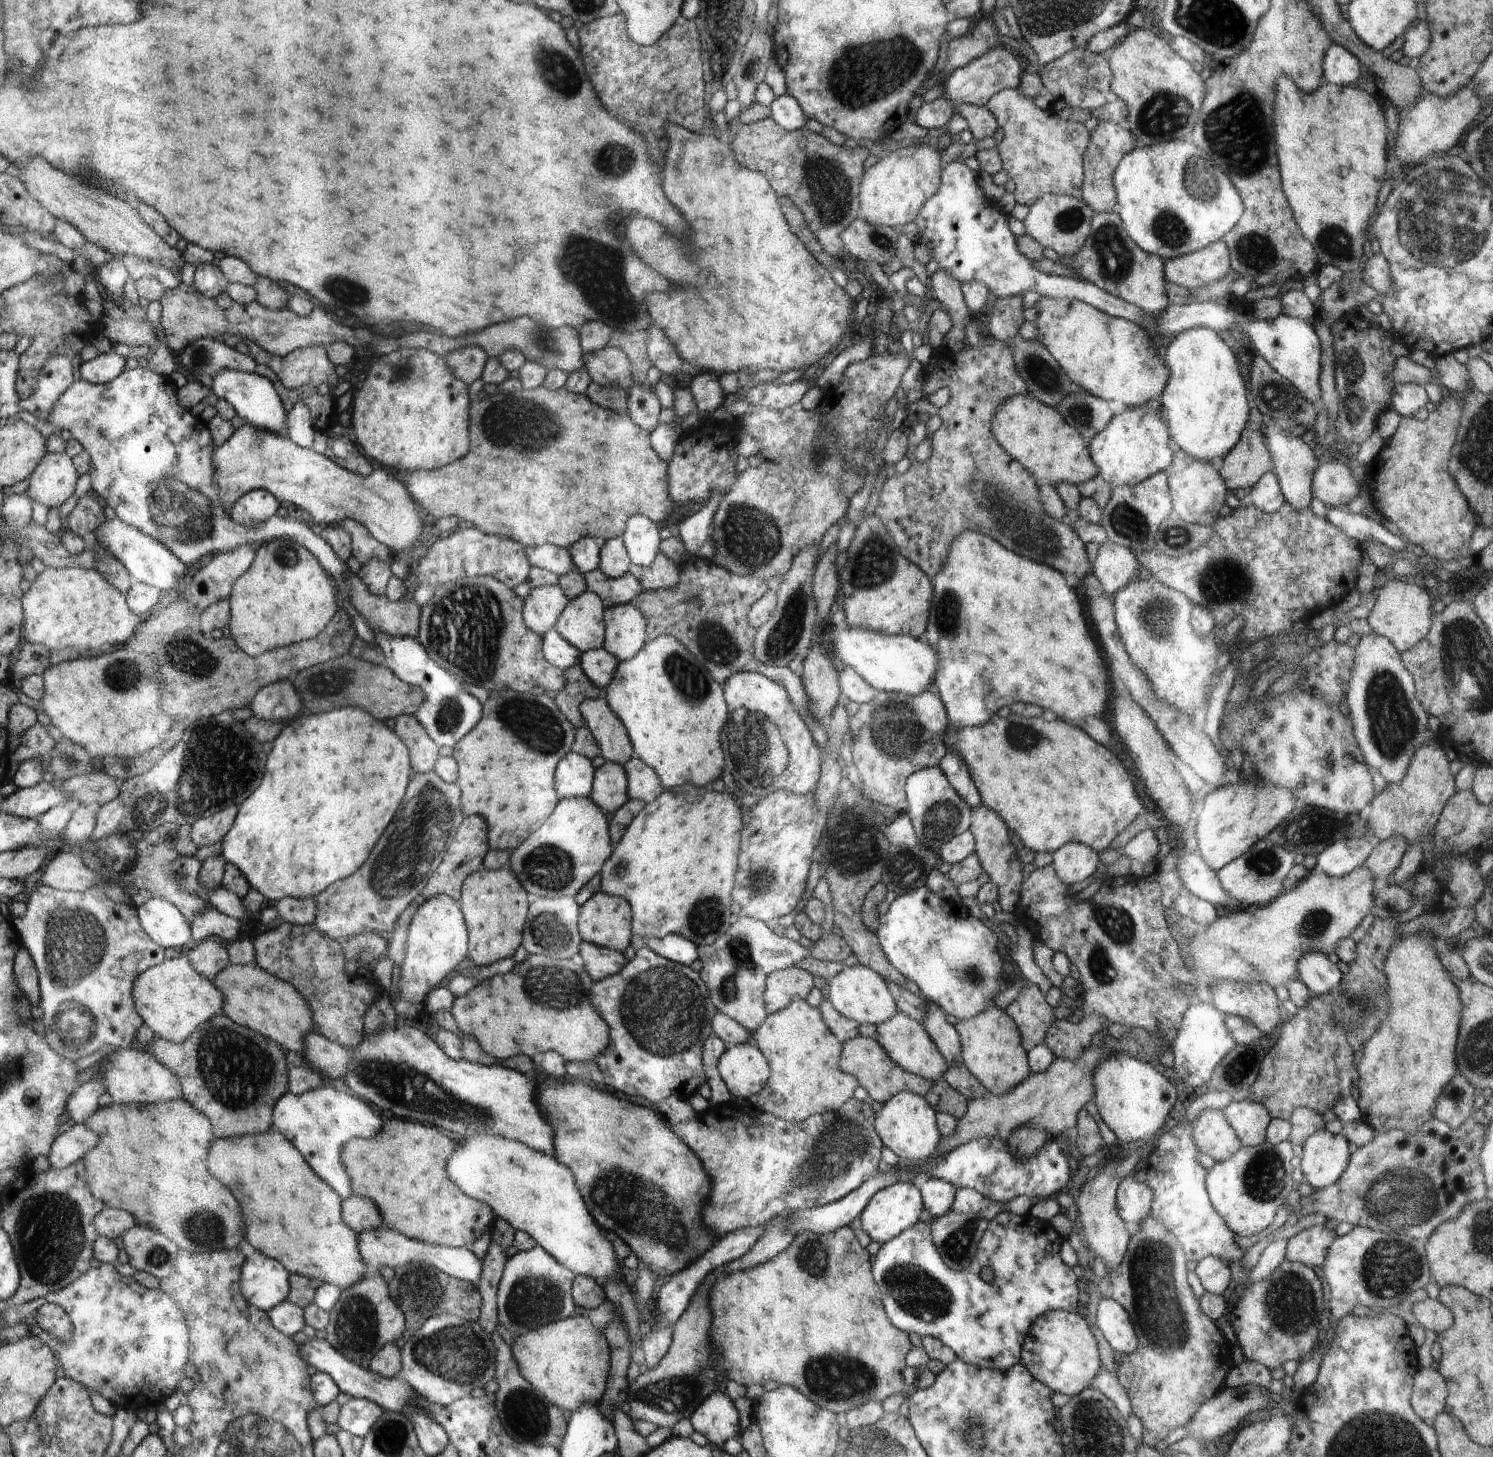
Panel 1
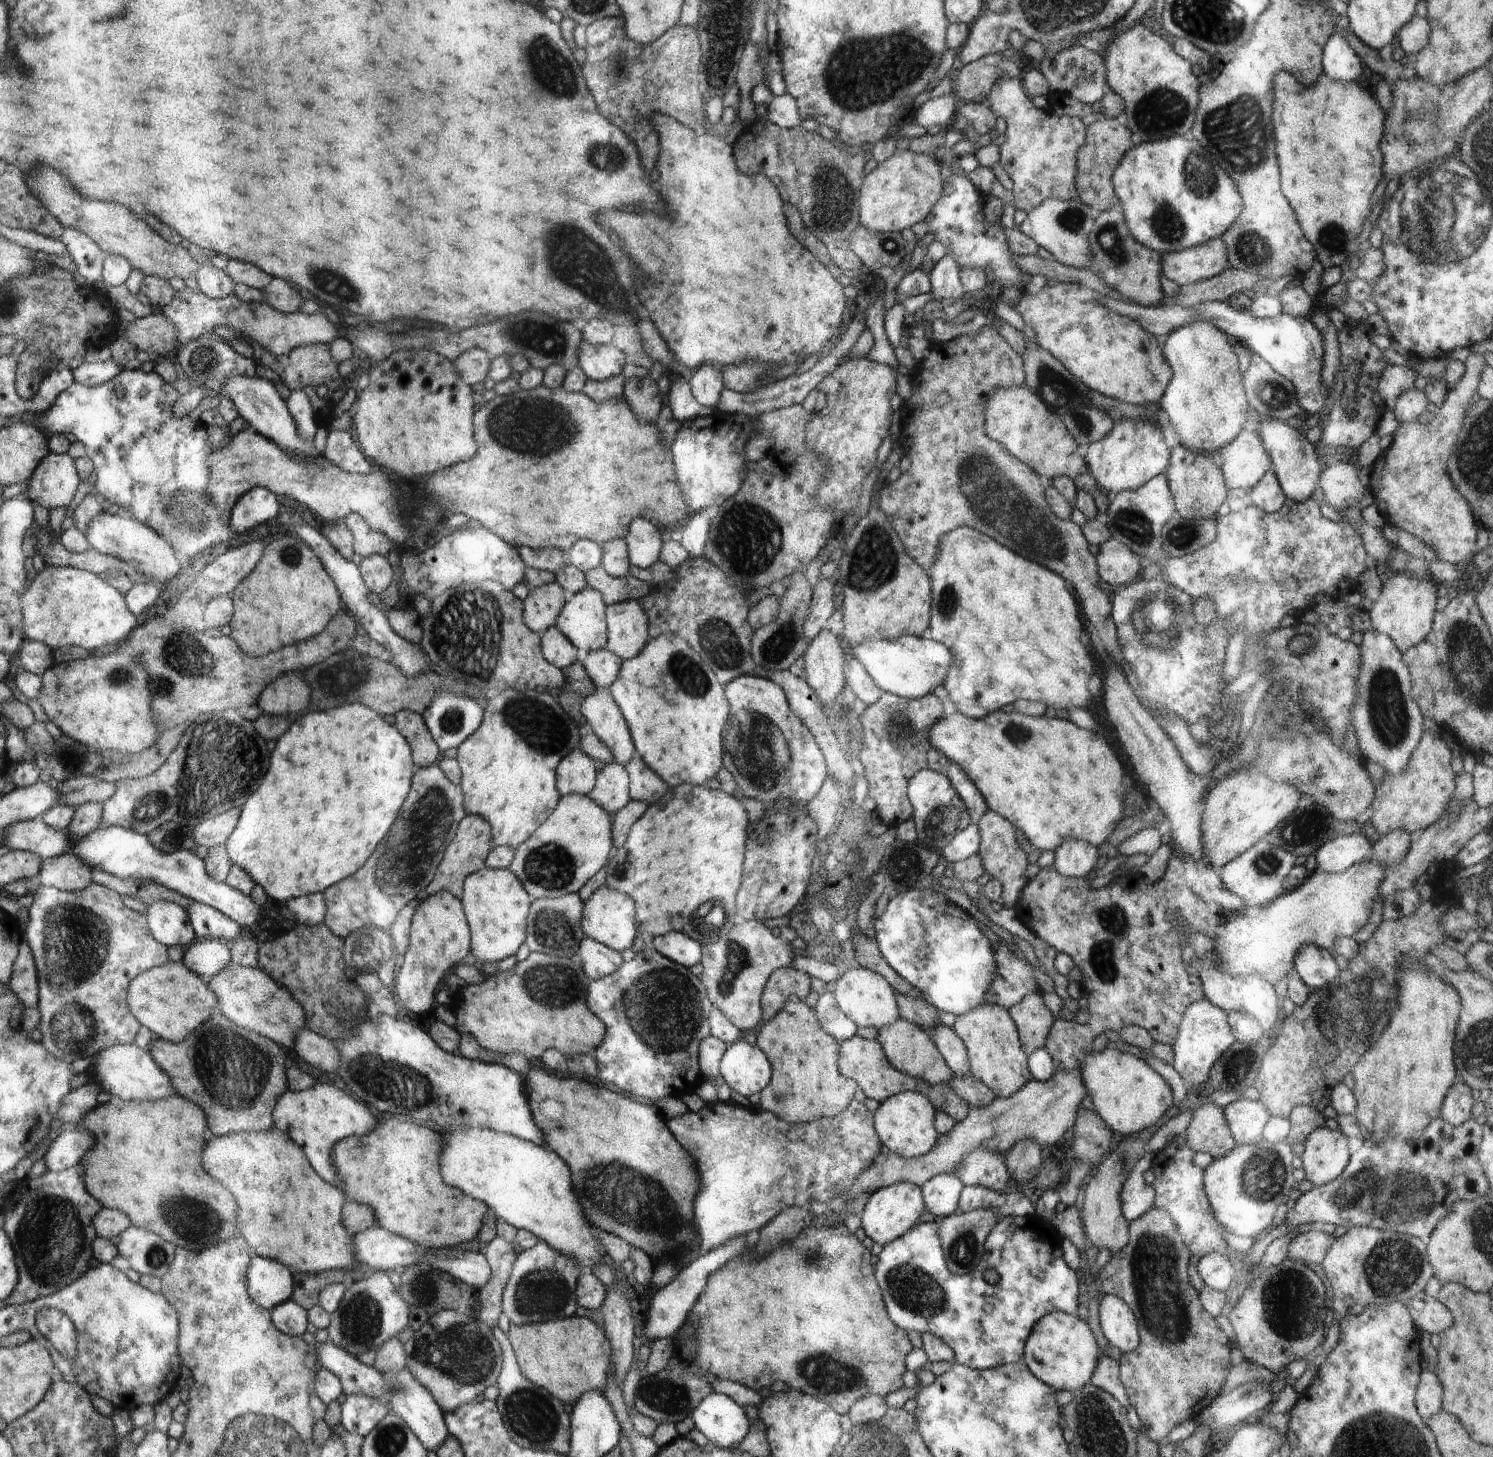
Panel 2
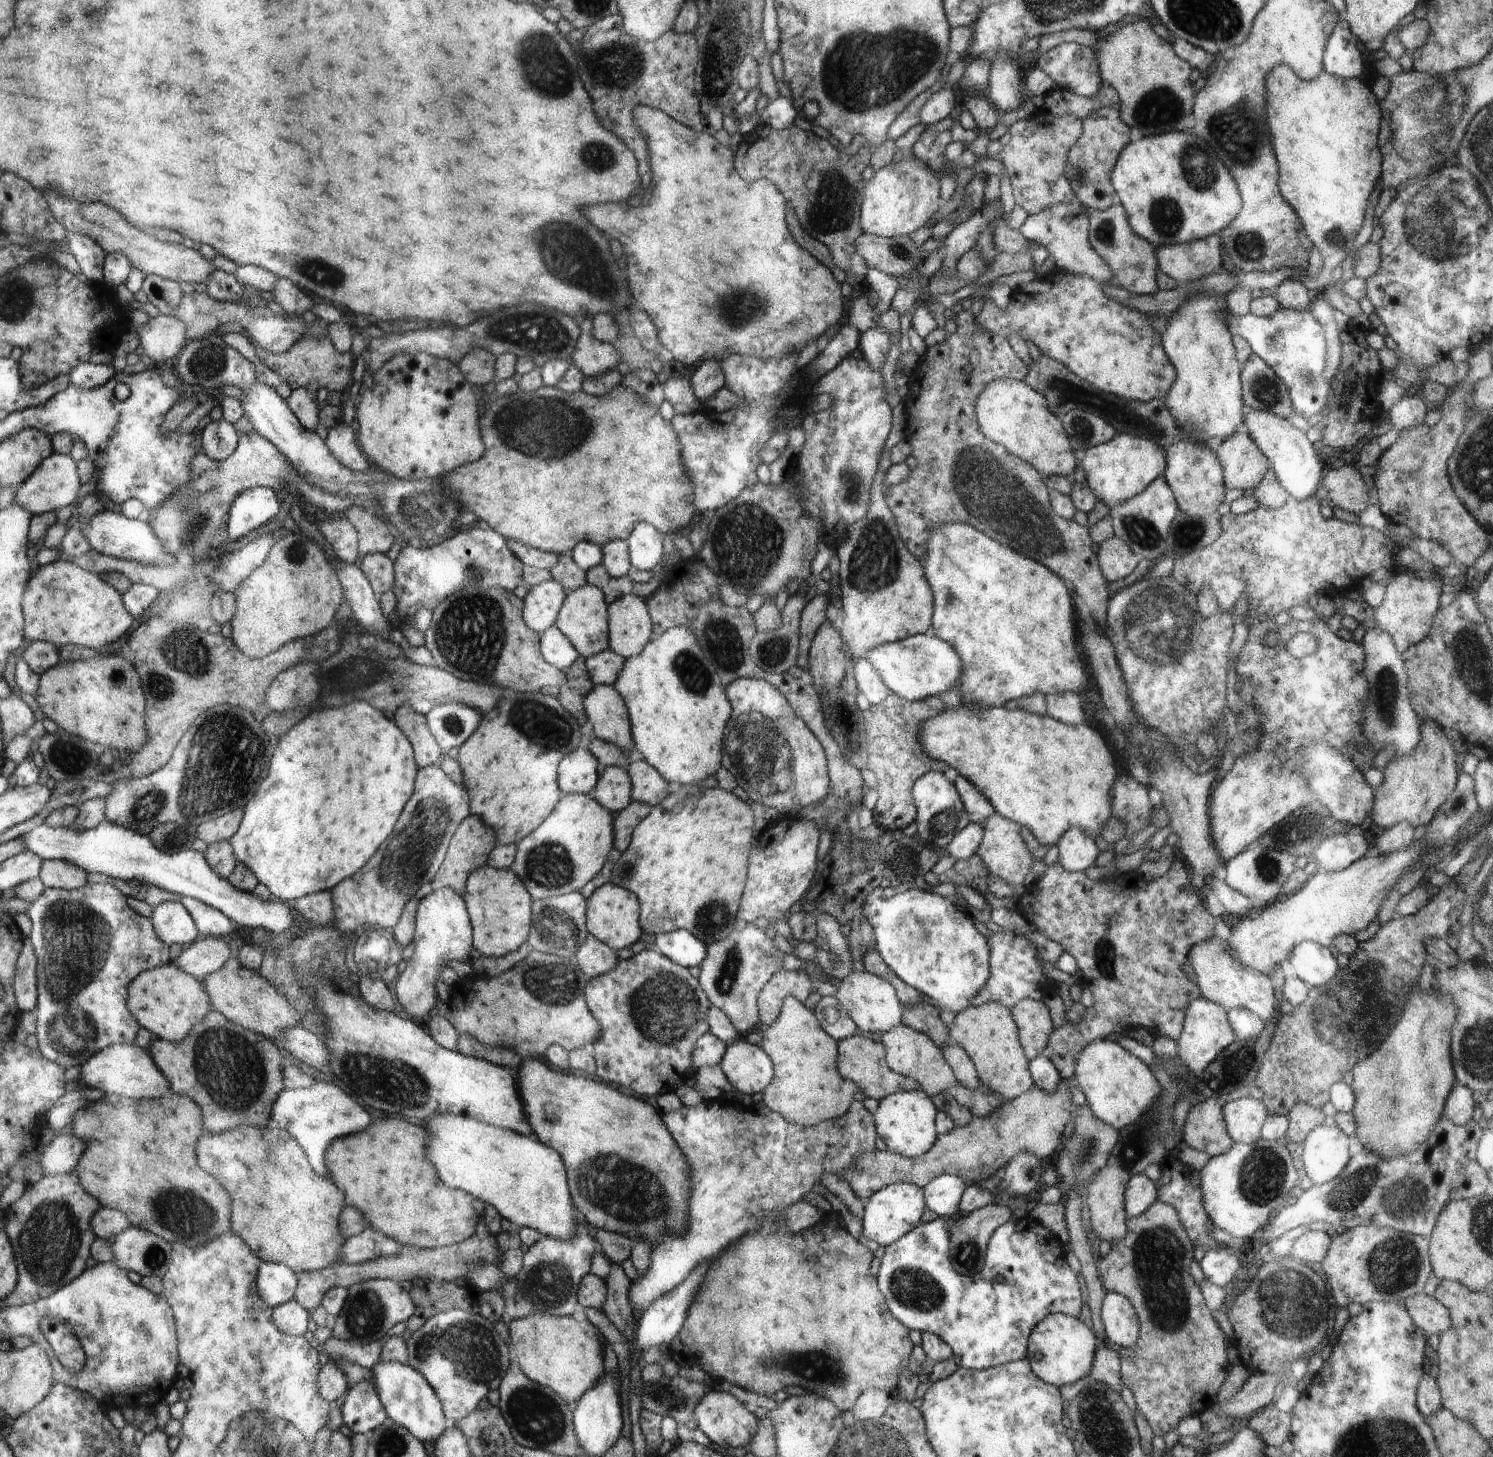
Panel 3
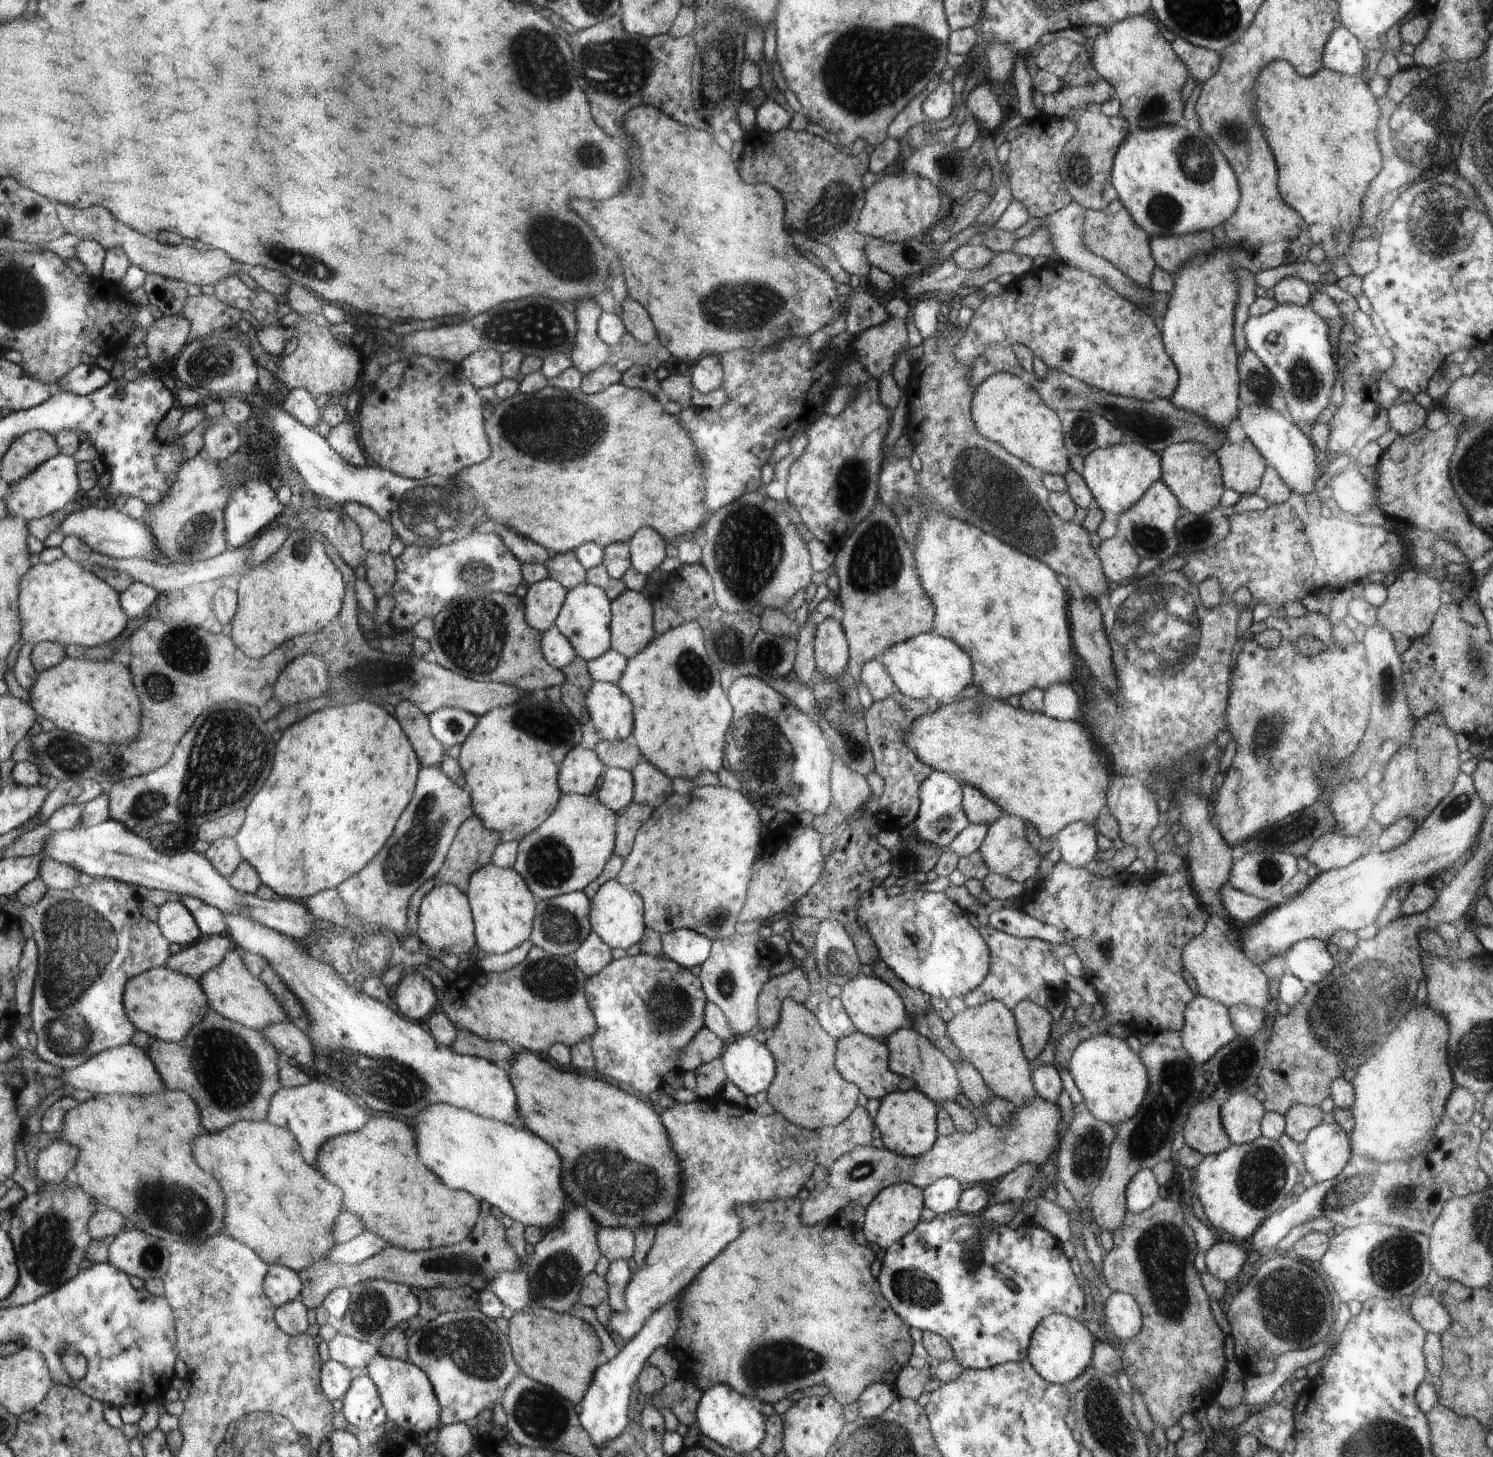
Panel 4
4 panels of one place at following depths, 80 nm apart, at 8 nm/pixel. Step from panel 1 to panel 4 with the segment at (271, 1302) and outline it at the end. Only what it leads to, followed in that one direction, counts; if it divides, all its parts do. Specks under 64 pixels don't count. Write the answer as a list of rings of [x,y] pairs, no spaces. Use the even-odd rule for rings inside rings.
[[[282,1265],[269,1266],[263,1288],[276,1308],[300,1298],[300,1279],[296,1271]]]

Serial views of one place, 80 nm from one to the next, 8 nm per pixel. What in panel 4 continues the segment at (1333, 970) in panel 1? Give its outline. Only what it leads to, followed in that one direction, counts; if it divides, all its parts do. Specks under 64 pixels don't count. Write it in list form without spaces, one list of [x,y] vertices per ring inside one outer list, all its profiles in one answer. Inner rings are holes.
[[[1317,938],[1295,942],[1285,954],[1286,966],[1308,986],[1319,983],[1336,966],[1333,956],[1326,949],[1327,943]]]

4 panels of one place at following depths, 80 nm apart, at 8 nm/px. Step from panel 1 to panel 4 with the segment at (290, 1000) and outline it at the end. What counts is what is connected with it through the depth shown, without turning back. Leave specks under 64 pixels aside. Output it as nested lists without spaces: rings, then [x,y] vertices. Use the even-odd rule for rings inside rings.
[[[234,947],[226,953],[216,968],[210,969],[200,977],[199,984],[207,993],[210,1008],[219,1012],[220,1016],[246,1025],[248,1028],[261,1032],[263,1028],[270,1027],[271,1024],[282,1022],[287,1018],[283,1007],[275,999],[275,995],[259,977],[251,975],[250,969],[244,964],[242,956]]]

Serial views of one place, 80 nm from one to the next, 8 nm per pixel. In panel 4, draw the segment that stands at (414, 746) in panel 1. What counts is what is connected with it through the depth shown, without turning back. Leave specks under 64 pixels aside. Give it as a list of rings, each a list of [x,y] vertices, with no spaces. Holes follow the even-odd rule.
[[[403,700],[395,706],[395,717],[407,733],[421,763],[438,766],[442,762],[444,748],[433,732],[430,732],[430,720],[411,700]]]

